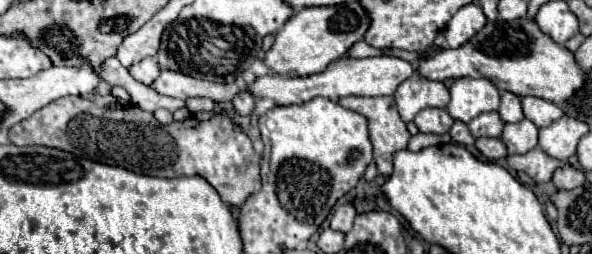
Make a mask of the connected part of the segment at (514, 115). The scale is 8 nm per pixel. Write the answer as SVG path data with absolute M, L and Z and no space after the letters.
M503 90L503 92L501 92L501 104L499 104L497 114L501 116L503 122L519 122L519 120L523 120L519 96Z

